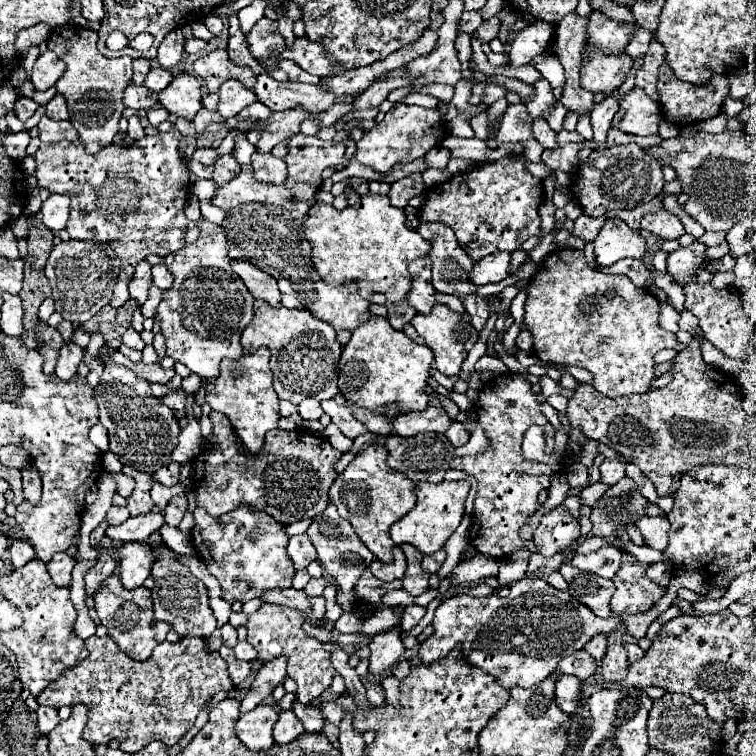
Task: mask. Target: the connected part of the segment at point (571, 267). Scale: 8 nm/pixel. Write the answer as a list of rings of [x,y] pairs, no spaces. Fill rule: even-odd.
[[[562,248],[562,250],[556,250],[552,252],[544,262],[542,266],[538,268],[538,272],[532,276],[530,280],[530,290],[528,290],[528,298],[526,298],[526,314],[524,314],[524,324],[528,326],[528,330],[532,332],[534,336],[534,354],[542,360],[542,362],[550,362],[550,364],[574,364],[574,366],[580,366],[584,370],[588,370],[592,376],[594,376],[594,386],[598,392],[602,392],[604,396],[610,396],[610,398],[618,398],[618,396],[628,396],[628,394],[642,394],[642,392],[648,392],[650,390],[650,384],[652,380],[656,378],[654,374],[654,368],[656,368],[656,362],[654,362],[654,354],[658,350],[664,350],[664,348],[676,348],[678,346],[678,340],[672,332],[666,332],[658,326],[658,300],[646,290],[646,288],[638,288],[632,284],[632,280],[628,276],[610,276],[610,274],[604,274],[600,270],[594,270],[586,264],[586,258],[584,258],[584,252],[582,250],[572,250],[572,248]],[[614,288],[618,292],[616,298],[608,300],[604,298],[604,290],[610,290]]]

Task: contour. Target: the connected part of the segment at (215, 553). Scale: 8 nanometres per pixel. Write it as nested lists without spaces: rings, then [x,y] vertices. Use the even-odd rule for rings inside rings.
[[[240,506],[220,518],[214,518],[204,508],[196,508],[192,544],[196,548],[196,554],[206,562],[210,574],[218,578],[226,602],[248,602],[252,598],[258,598],[266,590],[292,586],[296,568],[286,554],[288,536],[284,532],[284,526],[262,510]]]

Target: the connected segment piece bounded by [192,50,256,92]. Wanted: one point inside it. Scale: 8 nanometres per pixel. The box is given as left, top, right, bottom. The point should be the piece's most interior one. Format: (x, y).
(215, 67)

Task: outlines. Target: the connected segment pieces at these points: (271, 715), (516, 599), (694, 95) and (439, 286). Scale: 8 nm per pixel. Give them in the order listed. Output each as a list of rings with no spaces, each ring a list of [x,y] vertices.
[[[260,704],[238,718],[236,736],[248,750],[254,750],[254,752],[268,750],[274,746],[272,728],[276,720],[278,720],[278,712],[272,706]]]
[[[522,578],[522,580],[510,584],[510,594],[506,598],[500,598],[496,594],[486,596],[486,598],[472,598],[466,594],[458,594],[454,598],[442,600],[442,604],[436,608],[432,626],[434,626],[434,634],[430,638],[426,638],[418,650],[418,658],[422,664],[440,660],[448,652],[456,650],[456,646],[460,646],[460,652],[470,666],[474,666],[486,674],[492,674],[492,678],[502,688],[510,690],[514,686],[534,688],[536,684],[544,682],[550,674],[554,674],[558,670],[558,662],[564,656],[584,648],[584,644],[588,640],[592,640],[592,636],[596,636],[596,634],[610,634],[616,628],[622,628],[624,618],[622,616],[598,618],[588,606],[580,604],[568,592],[556,590],[540,578]]]
[[[664,62],[660,66],[660,76],[658,76],[658,92],[660,92],[660,106],[664,112],[664,118],[668,118],[672,124],[684,128],[708,118],[714,118],[722,112],[722,102],[728,96],[728,78],[724,74],[716,74],[712,76],[706,84],[700,86],[692,86],[688,82],[682,82],[674,76],[672,68],[668,66],[668,62]]]
[[[420,222],[418,232],[432,242],[432,276],[436,290],[444,294],[456,294],[464,300],[472,300],[474,284],[468,280],[472,272],[472,258],[460,248],[452,228],[440,222]]]

